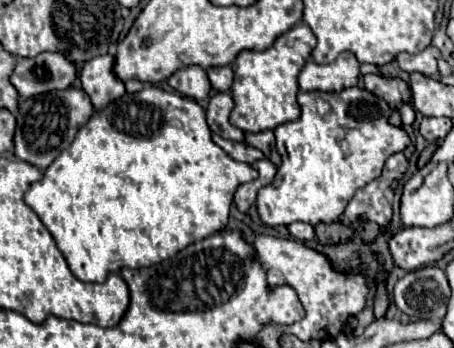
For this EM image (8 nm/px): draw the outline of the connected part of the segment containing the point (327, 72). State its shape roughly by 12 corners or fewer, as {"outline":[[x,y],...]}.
{"outline":[[344,51],[328,65],[308,61],[300,91],[334,93],[358,85],[360,63]]}

